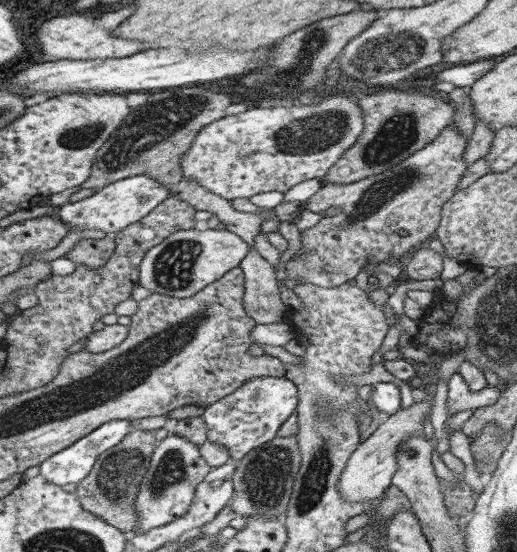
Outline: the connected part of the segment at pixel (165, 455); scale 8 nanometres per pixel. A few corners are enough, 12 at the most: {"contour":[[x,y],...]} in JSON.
{"contour":[[179,435],[158,441],[133,505],[139,533],[182,517],[213,467]]}

